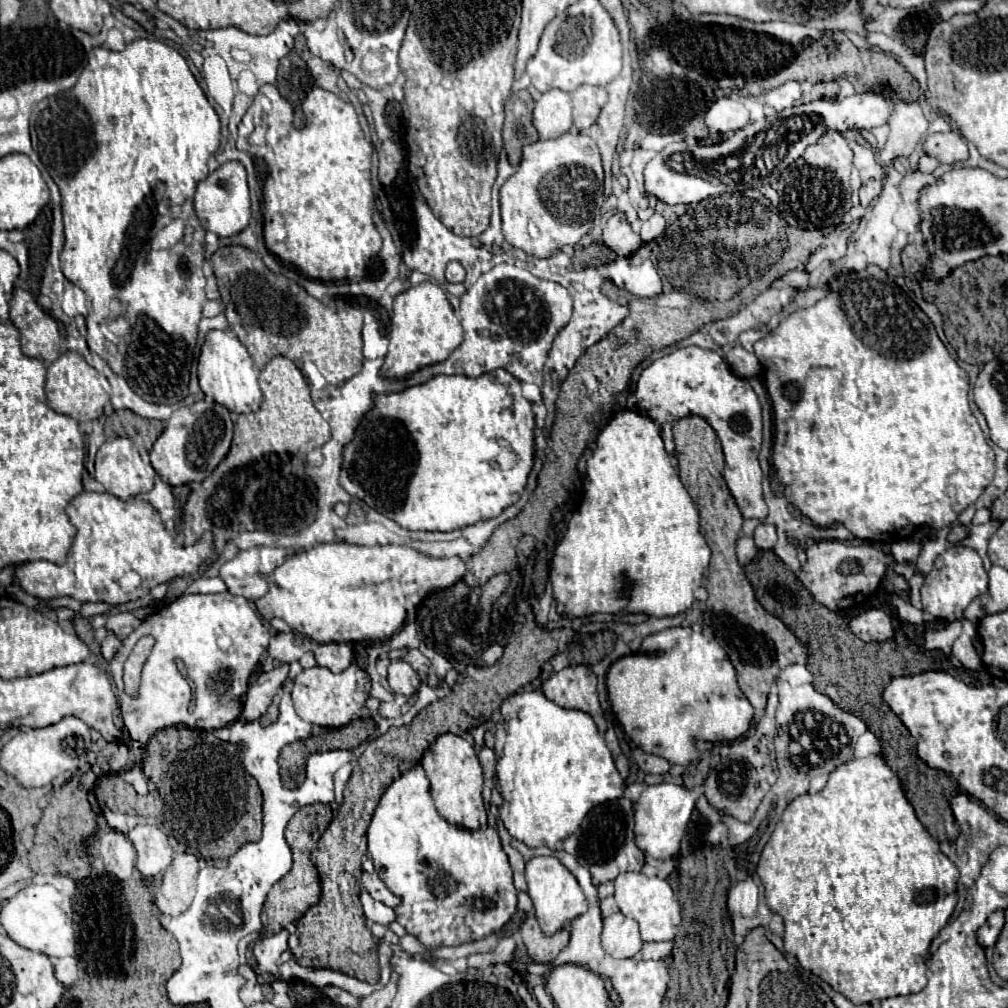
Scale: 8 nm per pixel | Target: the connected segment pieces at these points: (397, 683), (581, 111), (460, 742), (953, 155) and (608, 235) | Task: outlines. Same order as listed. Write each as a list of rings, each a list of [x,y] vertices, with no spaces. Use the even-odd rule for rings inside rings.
[[[393,661],[389,667],[389,675],[387,675],[387,683],[389,683],[389,691],[393,695],[413,695],[417,685],[419,685],[419,677],[413,671],[413,667],[405,661]]]
[[[581,85],[573,93],[573,123],[577,129],[587,129],[599,117],[599,111],[607,103],[605,87]]]
[[[453,733],[441,735],[423,755],[421,767],[427,773],[431,783],[431,797],[441,817],[445,817],[451,825],[459,825],[465,829],[479,829],[487,821],[485,803],[481,797],[483,787],[483,771],[477,761],[475,749],[461,737]]]
[[[957,131],[929,135],[925,145],[923,145],[923,151],[927,155],[939,159],[945,165],[953,165],[953,163],[965,161],[969,157],[967,141]]]
[[[615,213],[603,227],[603,245],[607,245],[621,257],[633,255],[641,247],[641,243],[641,237],[631,231],[625,215],[621,213]]]

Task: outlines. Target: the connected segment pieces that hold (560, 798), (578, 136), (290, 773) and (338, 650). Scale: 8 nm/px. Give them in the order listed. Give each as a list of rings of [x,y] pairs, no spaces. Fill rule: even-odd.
[[[519,691],[501,703],[501,721],[495,732],[496,779],[501,785],[501,819],[507,831],[531,845],[555,849],[567,835],[579,829],[587,811],[599,803],[623,797],[625,781],[619,775],[613,755],[597,731],[593,717],[585,711],[565,709],[543,695],[543,691]]]
[[[565,133],[557,139],[537,141],[523,147],[523,159],[515,175],[511,175],[501,187],[501,221],[503,235],[513,245],[533,257],[549,257],[563,245],[577,245],[579,239],[589,233],[593,219],[605,201],[603,197],[603,167],[595,141],[583,133]]]
[[[295,741],[281,749],[279,755],[279,767],[281,767],[281,779],[287,789],[295,789],[305,779],[305,761],[309,757],[309,749],[305,741]]]
[[[323,643],[315,649],[315,661],[331,673],[341,673],[353,663],[353,649],[347,643]]]

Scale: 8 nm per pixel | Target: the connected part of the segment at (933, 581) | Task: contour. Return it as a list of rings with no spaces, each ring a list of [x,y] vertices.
[[[963,545],[951,547],[935,559],[931,573],[925,577],[925,583],[921,587],[923,609],[927,613],[931,613],[933,617],[957,621],[963,617],[963,611],[967,609],[967,605],[973,599],[987,593],[987,583],[989,583],[989,577],[987,577],[987,571],[983,569],[983,563],[981,563],[981,557],[977,555],[977,551],[967,549]]]

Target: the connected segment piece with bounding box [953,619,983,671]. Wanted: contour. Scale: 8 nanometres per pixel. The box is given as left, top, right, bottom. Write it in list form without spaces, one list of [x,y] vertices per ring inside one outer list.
[[[963,619],[961,623],[963,623],[963,633],[953,645],[953,655],[963,663],[965,669],[979,671],[979,669],[983,669],[983,665],[981,665],[981,659],[973,647],[973,637],[977,633],[977,627],[973,623],[969,623],[967,619]]]

